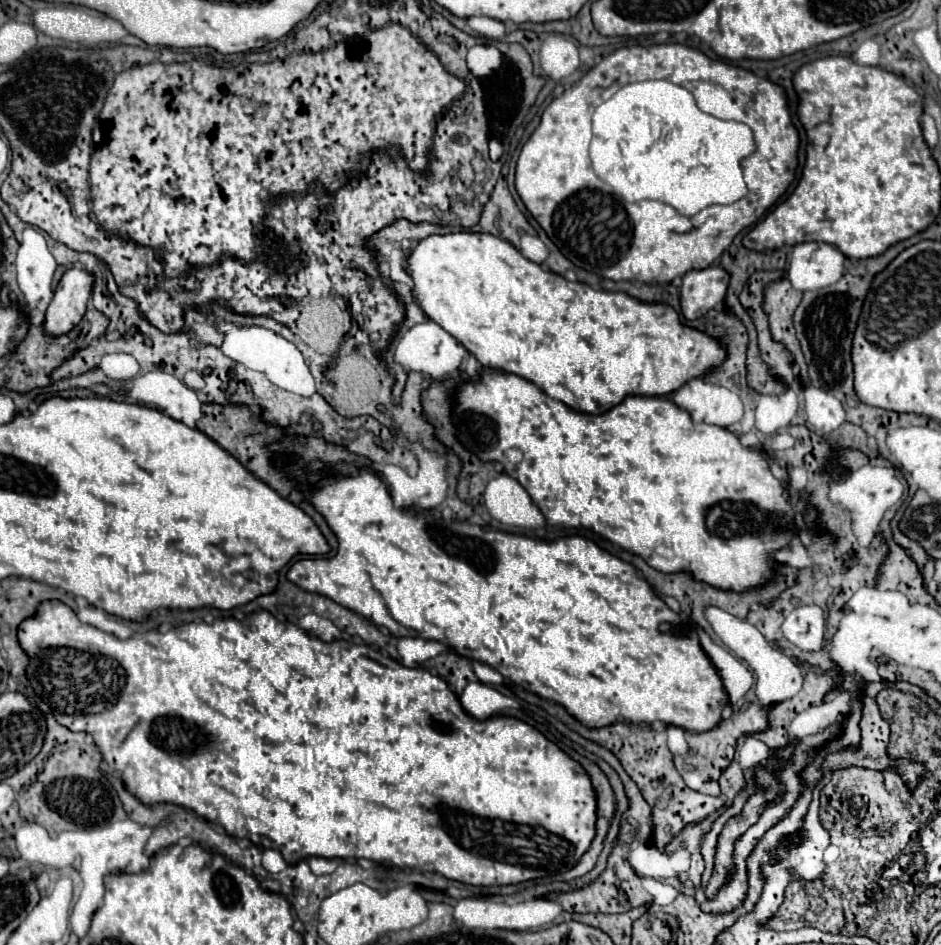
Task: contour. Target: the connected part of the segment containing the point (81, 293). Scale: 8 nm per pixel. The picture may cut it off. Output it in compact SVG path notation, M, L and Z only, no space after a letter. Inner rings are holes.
M74 266L64 272L56 286L54 298L46 310L44 330L50 336L70 332L84 316L94 288L94 274L86 268Z

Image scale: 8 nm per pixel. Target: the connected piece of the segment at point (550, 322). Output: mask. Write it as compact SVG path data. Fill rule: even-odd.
M454 232L454 234L434 234L428 236L424 240L420 240L406 256L404 260L404 268L408 270L414 288L412 294L416 298L416 302L420 304L422 312L436 322L438 326L442 326L450 336L454 336L460 344L464 344L464 348L474 354L478 358L478 362L486 368L494 368L494 370L502 370L508 374L516 374L520 378L530 380L532 384L536 384L546 396L560 400L564 404L568 404L574 410L580 412L588 412L588 414L602 414L606 410L610 410L612 406L620 404L626 396L630 394L642 394L642 396L656 396L656 394L670 394L674 390L678 390L682 384L686 384L692 378L704 376L712 366L718 366L724 362L724 348L712 340L710 336L682 326L678 320L678 314L674 308L666 306L666 304L644 304L636 298L630 298L624 292L604 292L604 290L592 290L588 284L582 282L570 282L566 278L562 278L560 274L554 274L550 270L544 270L540 264L530 262L528 258L524 258L520 254L520 250L516 250L512 244L508 244L506 240L492 236L492 234L482 234L482 232Z

